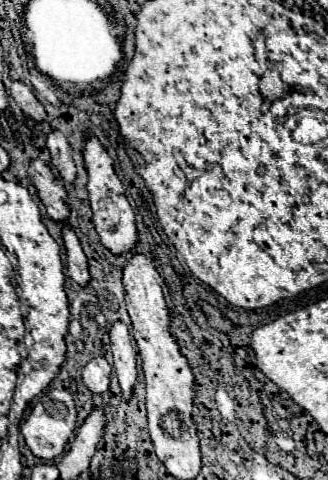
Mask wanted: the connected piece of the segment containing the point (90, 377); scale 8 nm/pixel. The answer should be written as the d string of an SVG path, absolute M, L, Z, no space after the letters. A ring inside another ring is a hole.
M103 355L93 357L85 367L83 367L83 383L93 391L93 393L105 393L109 389L109 377L113 373L113 367L107 363Z

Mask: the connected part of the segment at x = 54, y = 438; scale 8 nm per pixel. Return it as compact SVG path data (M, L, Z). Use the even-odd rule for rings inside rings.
M49 389L33 399L31 413L25 419L25 423L21 425L21 433L25 437L27 447L31 449L31 453L35 457L51 461L51 459L61 455L61 451L65 449L75 427L77 427L77 411L75 411L73 397L63 389Z

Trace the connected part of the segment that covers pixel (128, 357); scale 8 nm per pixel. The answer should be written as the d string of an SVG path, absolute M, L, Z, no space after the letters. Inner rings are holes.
M115 321L109 331L111 337L111 351L113 351L113 367L123 389L123 397L129 399L131 391L137 383L137 367L135 367L135 351L129 341L129 329L123 321Z

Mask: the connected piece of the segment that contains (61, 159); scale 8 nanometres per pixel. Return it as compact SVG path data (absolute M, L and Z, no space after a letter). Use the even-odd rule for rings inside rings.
M51 131L47 137L47 149L51 153L51 163L57 167L59 175L67 181L75 181L75 163L71 159L71 145L61 131Z

